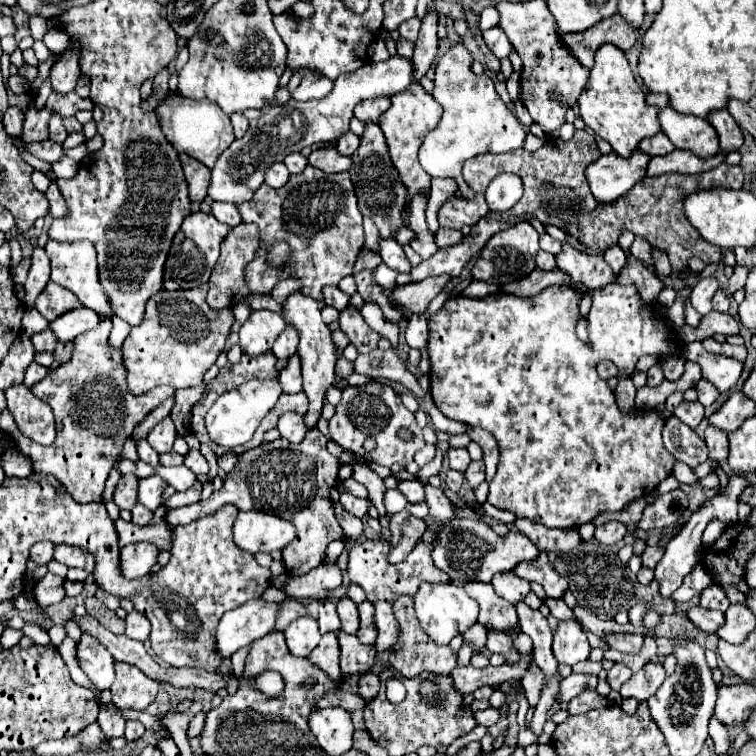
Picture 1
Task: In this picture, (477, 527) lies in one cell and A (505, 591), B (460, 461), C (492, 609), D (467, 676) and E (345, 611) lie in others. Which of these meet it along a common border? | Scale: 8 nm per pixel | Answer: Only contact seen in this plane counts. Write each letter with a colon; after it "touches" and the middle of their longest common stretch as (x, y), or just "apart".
A: touches (500, 572)
B: apart
C: touches (477, 580)
D: apart
E: apart

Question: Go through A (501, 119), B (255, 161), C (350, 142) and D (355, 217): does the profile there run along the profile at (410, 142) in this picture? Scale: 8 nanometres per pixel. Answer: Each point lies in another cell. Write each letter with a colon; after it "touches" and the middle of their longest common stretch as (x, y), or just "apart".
A: touches (427, 133)
B: touches (402, 91)
C: apart
D: apart

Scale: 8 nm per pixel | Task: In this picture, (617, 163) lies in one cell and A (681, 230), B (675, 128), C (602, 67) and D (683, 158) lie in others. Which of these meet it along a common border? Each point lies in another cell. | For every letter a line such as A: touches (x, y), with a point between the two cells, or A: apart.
A: touches (593, 194)
B: apart
C: touches (623, 156)
D: touches (647, 167)

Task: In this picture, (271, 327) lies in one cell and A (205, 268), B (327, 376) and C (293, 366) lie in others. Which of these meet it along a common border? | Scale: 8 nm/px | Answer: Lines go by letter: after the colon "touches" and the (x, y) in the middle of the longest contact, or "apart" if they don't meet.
A: apart
B: touches (284, 319)
C: apart

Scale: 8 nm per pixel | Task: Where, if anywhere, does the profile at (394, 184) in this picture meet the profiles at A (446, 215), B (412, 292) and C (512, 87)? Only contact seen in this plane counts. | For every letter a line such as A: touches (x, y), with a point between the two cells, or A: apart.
A: apart
B: apart
C: apart

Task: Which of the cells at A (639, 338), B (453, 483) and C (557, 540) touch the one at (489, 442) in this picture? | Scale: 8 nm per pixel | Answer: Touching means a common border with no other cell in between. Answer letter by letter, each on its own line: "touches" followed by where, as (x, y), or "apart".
A: touches (497, 446)
B: apart
C: apart

